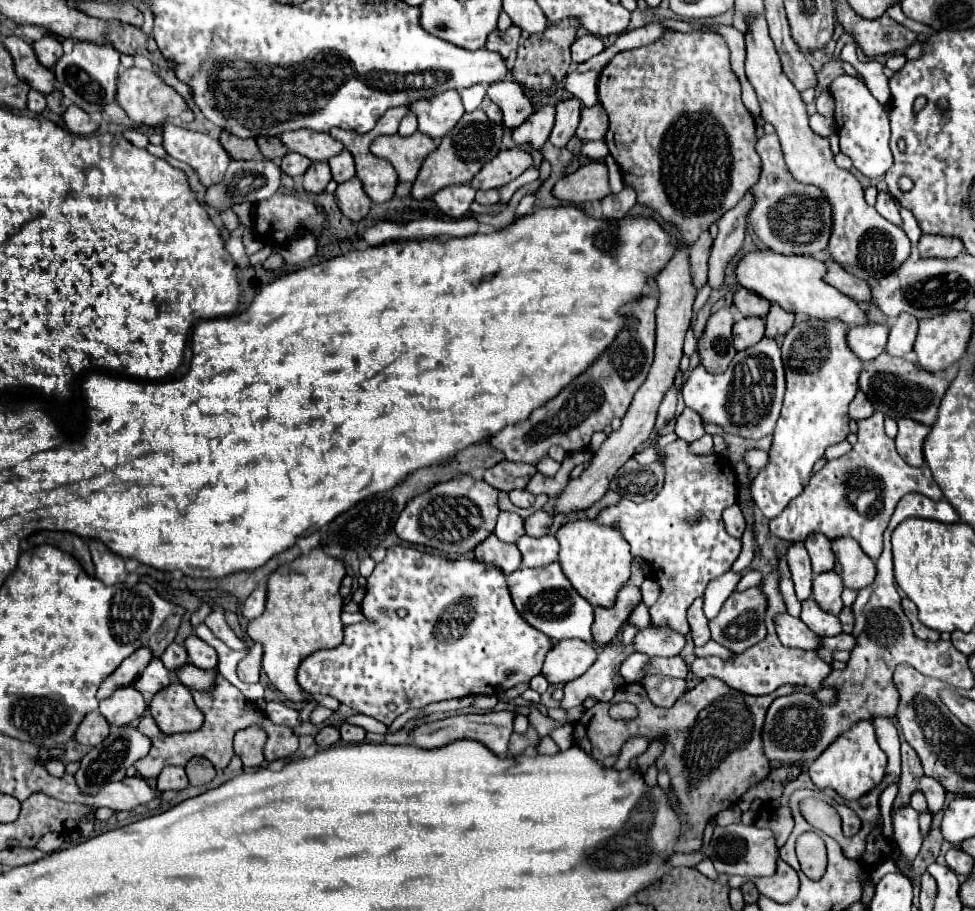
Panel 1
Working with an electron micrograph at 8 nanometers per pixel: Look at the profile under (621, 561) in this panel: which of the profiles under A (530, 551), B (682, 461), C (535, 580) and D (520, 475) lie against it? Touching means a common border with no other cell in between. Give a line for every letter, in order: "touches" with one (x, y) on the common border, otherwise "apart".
A: touches (558, 546)
B: touches (620, 532)
C: touches (573, 586)
D: apart

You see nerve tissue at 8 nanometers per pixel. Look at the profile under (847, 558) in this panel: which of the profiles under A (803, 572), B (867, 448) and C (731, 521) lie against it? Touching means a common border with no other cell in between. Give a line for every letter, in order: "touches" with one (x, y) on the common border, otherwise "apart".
A: apart
B: touches (858, 544)
C: apart

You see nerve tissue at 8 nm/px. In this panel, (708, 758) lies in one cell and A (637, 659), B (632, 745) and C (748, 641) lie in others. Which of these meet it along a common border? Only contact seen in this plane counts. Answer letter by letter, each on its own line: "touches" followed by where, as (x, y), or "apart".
A: touches (633, 682)
B: touches (634, 736)
C: apart

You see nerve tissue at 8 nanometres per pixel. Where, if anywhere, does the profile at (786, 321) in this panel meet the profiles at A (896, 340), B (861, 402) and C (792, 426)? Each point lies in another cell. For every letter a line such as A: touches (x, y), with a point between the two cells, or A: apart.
A: apart
B: apart
C: touches (791, 326)

